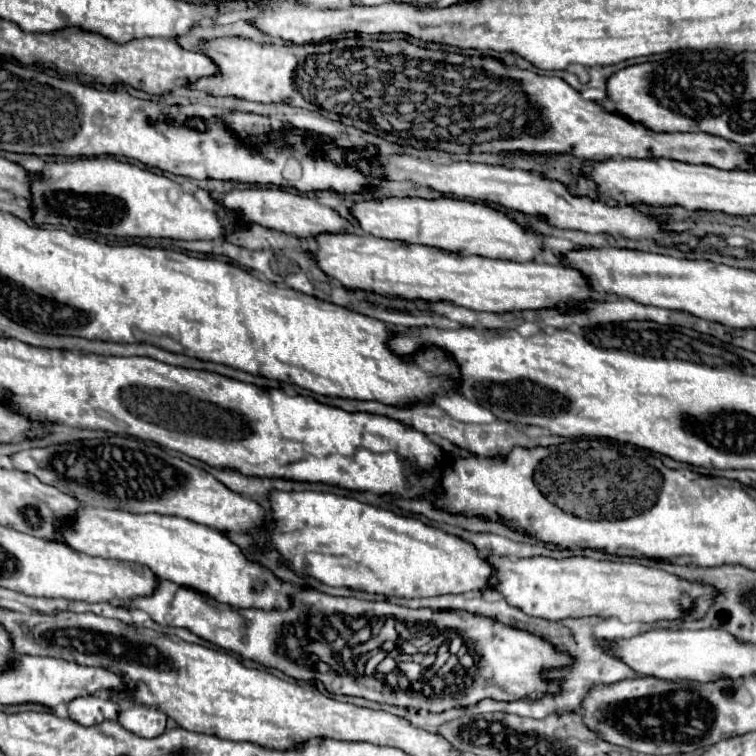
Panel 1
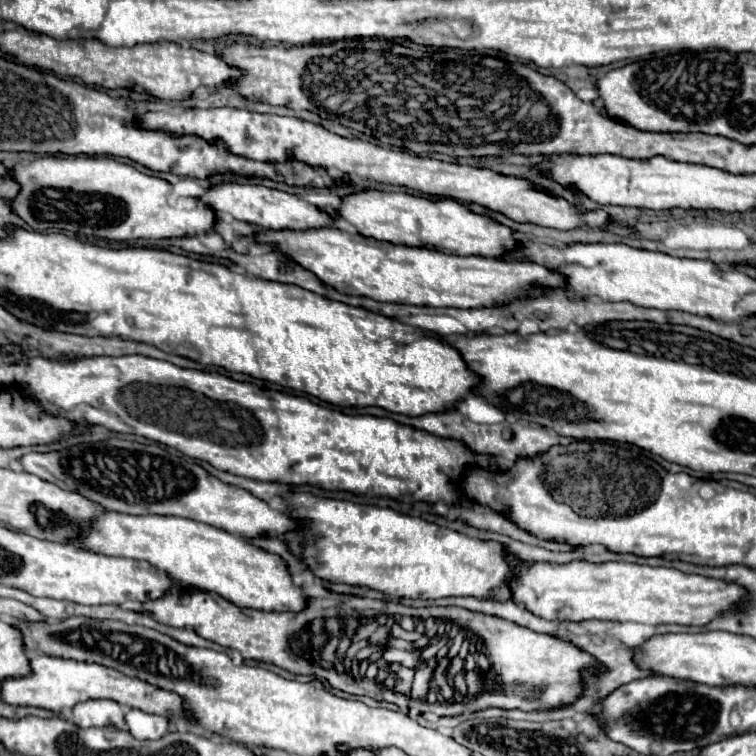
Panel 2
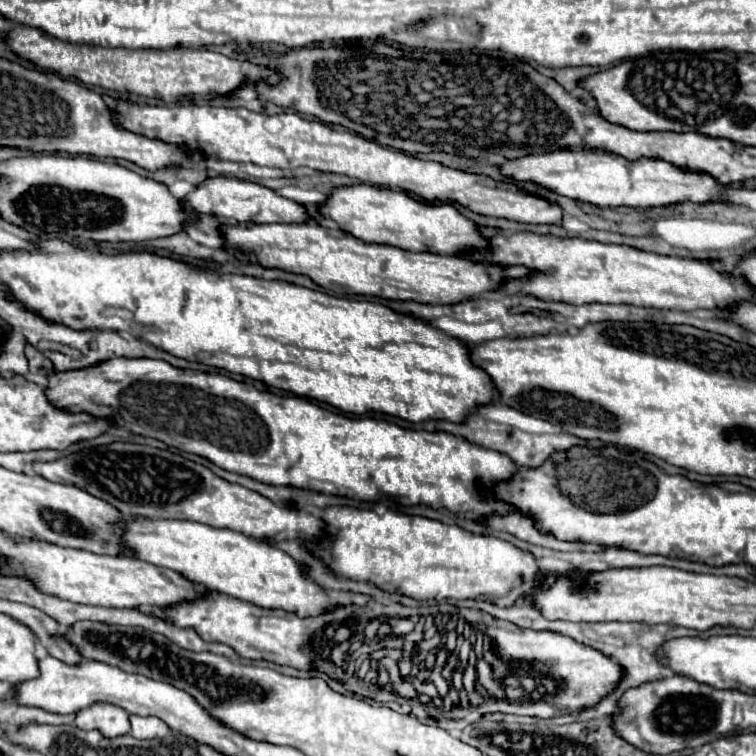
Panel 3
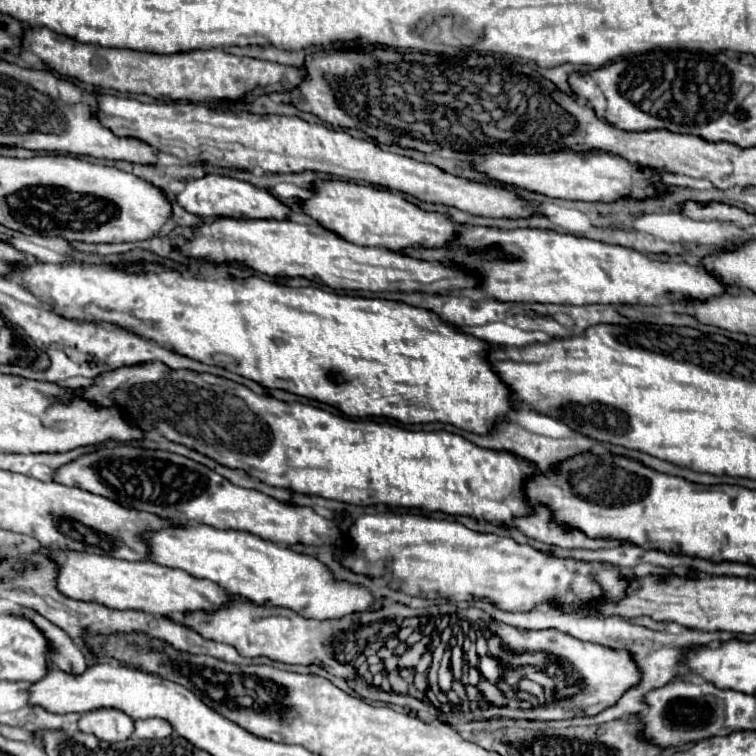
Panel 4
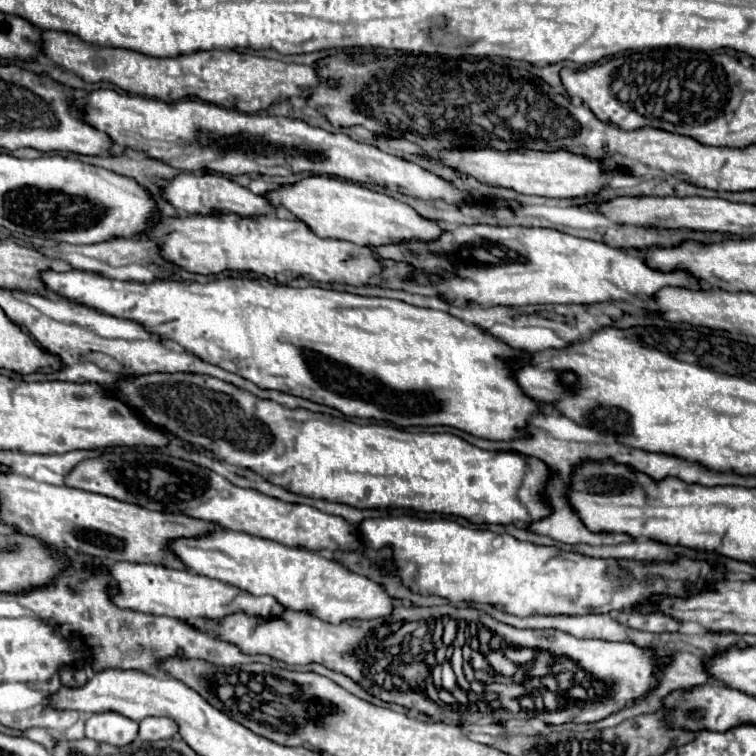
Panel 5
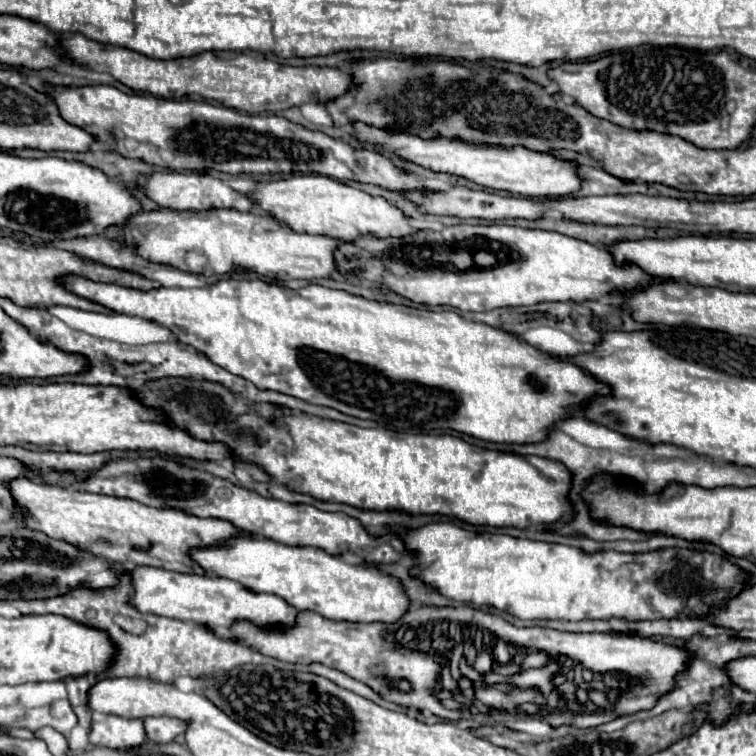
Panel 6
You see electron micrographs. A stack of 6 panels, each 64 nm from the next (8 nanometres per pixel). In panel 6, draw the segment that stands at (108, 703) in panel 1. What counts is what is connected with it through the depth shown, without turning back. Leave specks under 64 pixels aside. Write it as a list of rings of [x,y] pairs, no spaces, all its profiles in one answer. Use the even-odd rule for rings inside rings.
[[[108,716],[104,722],[94,722],[92,732],[88,734],[90,744],[112,748],[112,750],[130,750],[148,742],[144,722],[136,718]]]

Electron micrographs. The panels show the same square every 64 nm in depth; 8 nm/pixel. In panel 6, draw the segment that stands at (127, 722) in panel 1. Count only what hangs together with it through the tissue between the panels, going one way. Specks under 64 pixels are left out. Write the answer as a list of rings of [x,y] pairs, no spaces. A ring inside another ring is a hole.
[[[148,716],[148,718],[144,718],[144,726],[146,726],[146,734],[152,742],[170,744],[170,742],[174,742],[176,736],[186,732],[188,722],[184,722],[180,718],[170,718],[170,716]]]

